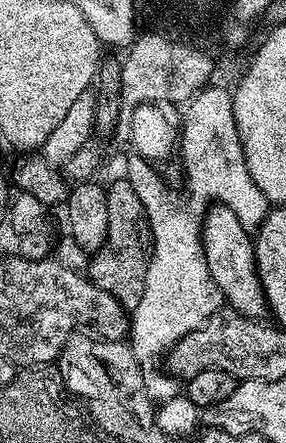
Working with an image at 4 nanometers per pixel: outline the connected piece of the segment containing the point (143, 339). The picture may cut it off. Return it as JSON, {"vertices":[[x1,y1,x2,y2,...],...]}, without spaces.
{"vertices":[[204,87,194,93,199,104,191,108,191,124,187,124,187,168,191,170,195,192,187,194,185,190,177,190,177,182,139,180,134,175,130,177,133,190,137,190,137,198,141,198,145,206,145,214,151,227,151,261,145,274,145,290,129,316,129,343,133,354,144,366,150,366,158,356,160,359,178,340,185,338,185,334,200,328,214,312,220,311,224,303,219,287,209,274,209,266,203,253,201,229,205,215,204,205,208,202,225,205,229,210,233,210,233,214,237,214,239,221,248,230,258,229,269,211,265,194,257,190,257,182,249,178,249,170,241,163,243,147,237,134,232,93,228,89,226,92,223,88,211,87]]}

